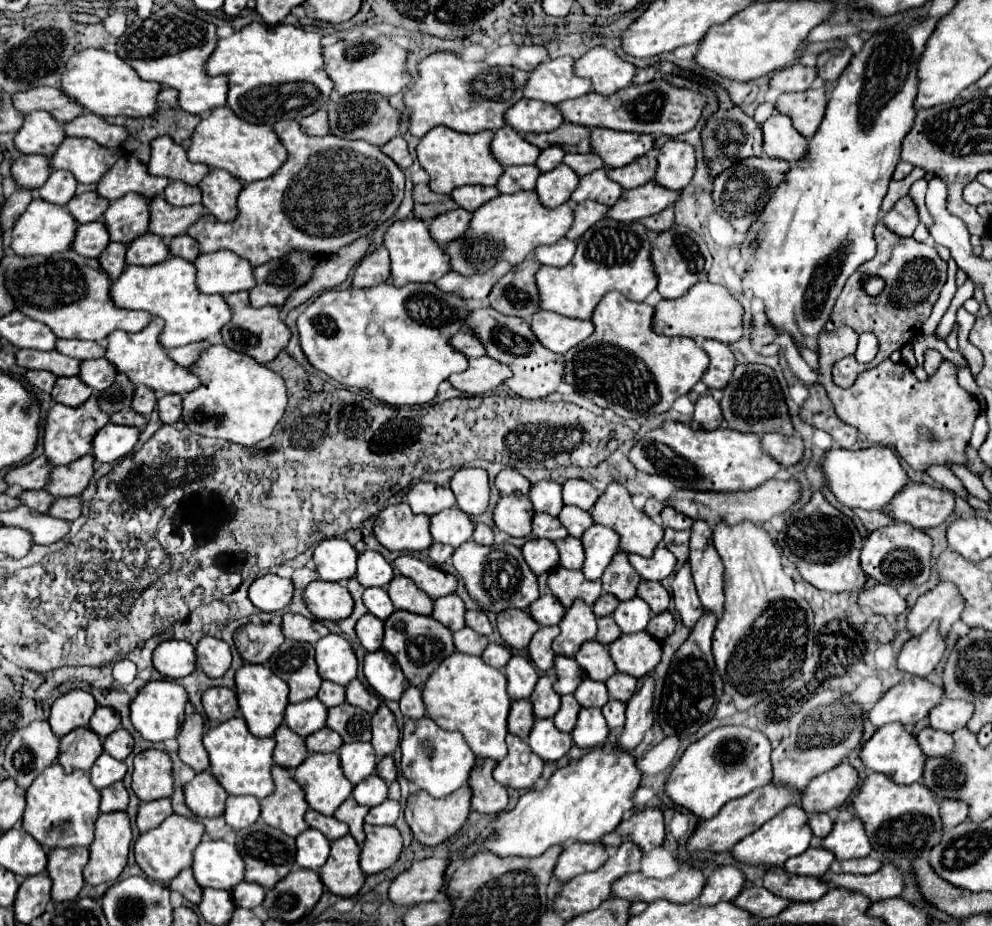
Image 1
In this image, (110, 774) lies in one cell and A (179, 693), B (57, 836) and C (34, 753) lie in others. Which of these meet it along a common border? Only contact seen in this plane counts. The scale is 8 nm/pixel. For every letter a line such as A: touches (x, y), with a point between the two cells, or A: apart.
A: apart
B: touches (92, 784)
C: apart

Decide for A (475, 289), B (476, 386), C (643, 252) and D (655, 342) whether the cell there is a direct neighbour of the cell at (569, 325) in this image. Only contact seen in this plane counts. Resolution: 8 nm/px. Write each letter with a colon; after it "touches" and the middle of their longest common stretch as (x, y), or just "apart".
A: apart
B: apart
C: touches (564, 315)
D: touches (583, 339)

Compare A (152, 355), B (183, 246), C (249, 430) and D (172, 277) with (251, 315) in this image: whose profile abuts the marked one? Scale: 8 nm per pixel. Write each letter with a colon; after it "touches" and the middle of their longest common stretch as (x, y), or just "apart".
A: apart
B: apart
C: touches (244, 353)
D: touches (232, 313)

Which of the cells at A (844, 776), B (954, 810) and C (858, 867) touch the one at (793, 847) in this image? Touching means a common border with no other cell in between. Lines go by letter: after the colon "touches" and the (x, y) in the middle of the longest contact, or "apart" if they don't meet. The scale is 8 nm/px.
A: touches (803, 809)
B: apart
C: apart

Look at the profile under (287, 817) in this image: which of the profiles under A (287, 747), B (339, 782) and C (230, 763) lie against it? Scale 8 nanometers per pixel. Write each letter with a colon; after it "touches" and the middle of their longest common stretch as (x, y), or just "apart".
A: touches (284, 767)
B: touches (301, 788)
C: touches (273, 784)

